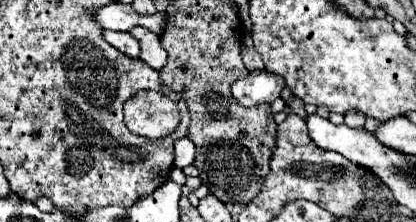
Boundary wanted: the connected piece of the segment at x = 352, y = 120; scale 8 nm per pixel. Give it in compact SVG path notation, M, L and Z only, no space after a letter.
M348 111L344 115L344 123L348 127L356 127L356 129L362 129L364 127L364 119L366 119L366 115L360 113L360 111Z

